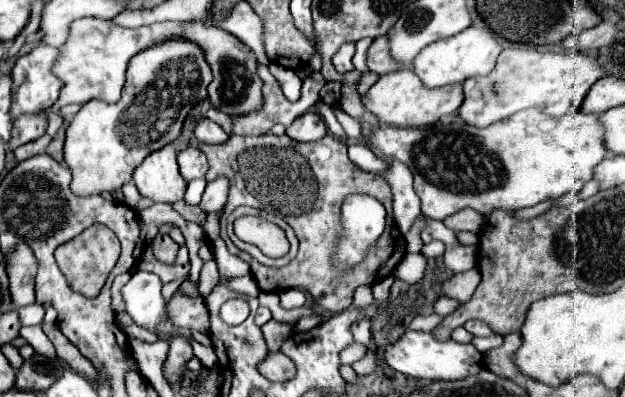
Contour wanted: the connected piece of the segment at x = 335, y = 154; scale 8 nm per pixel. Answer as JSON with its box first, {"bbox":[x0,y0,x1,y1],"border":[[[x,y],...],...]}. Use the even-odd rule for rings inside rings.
{"bbox":[192,134,406,314],"border":[[[264,134],[230,136],[230,140],[220,146],[196,144],[194,140],[192,146],[200,146],[200,150],[208,156],[210,170],[206,174],[206,180],[228,176],[230,194],[220,216],[220,236],[228,242],[228,250],[232,254],[244,258],[244,252],[240,252],[229,240],[226,229],[229,212],[236,206],[256,206],[276,216],[284,216],[284,220],[296,230],[300,250],[290,264],[282,268],[258,268],[254,258],[246,258],[260,290],[282,292],[288,288],[302,288],[310,292],[324,310],[336,314],[352,304],[352,294],[358,286],[374,284],[390,276],[402,260],[406,252],[406,242],[392,218],[390,186],[380,176],[374,176],[354,166],[346,154],[346,144],[342,140],[326,134],[322,140],[316,142],[296,142],[290,140],[286,134]],[[350,194],[368,194],[378,198],[388,210],[388,220],[384,234],[378,238],[378,244],[372,248],[372,254],[366,256],[366,260],[362,262],[362,268],[354,268],[352,276],[334,276],[330,270],[330,252],[340,230],[340,206]]]}

